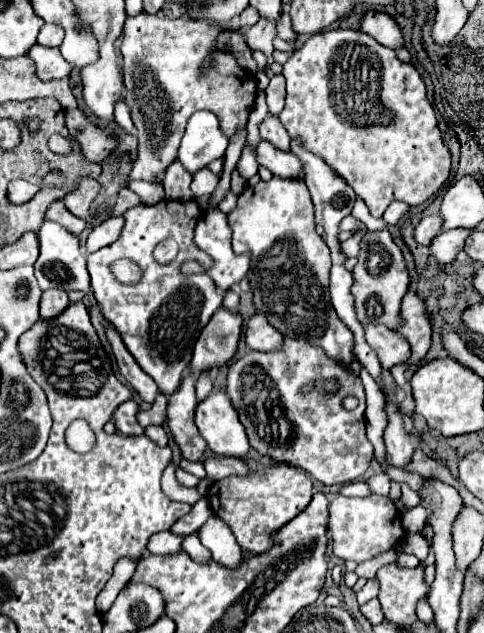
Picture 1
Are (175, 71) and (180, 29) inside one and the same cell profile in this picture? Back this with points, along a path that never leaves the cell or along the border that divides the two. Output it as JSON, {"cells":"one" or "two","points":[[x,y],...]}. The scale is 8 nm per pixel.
{"cells":"one","points":[[185,50]]}

